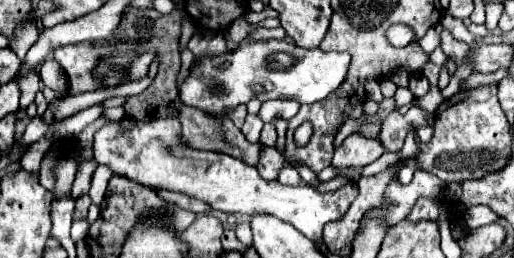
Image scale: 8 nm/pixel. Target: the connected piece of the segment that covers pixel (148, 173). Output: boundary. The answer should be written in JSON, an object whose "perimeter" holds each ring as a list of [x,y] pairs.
{"perimeter":[[[173,118],[137,122],[135,128],[129,132],[123,132],[119,122],[111,122],[95,134],[93,150],[95,160],[99,164],[109,166],[117,176],[125,176],[143,186],[161,186],[173,192],[183,192],[187,196],[207,202],[213,210],[225,214],[241,212],[249,216],[255,214],[275,216],[295,226],[301,234],[305,234],[313,242],[321,242],[323,226],[327,222],[341,220],[341,216],[345,216],[345,212],[349,210],[351,202],[357,196],[357,182],[349,182],[347,186],[335,192],[319,194],[315,188],[307,184],[293,188],[283,186],[279,182],[261,180],[253,166],[247,166],[237,158],[185,148],[185,144],[181,144],[181,124],[177,124],[177,120]]]}

